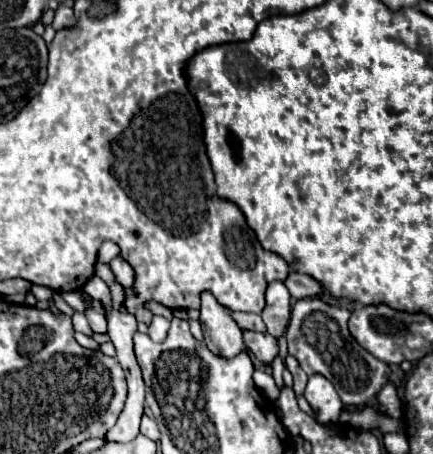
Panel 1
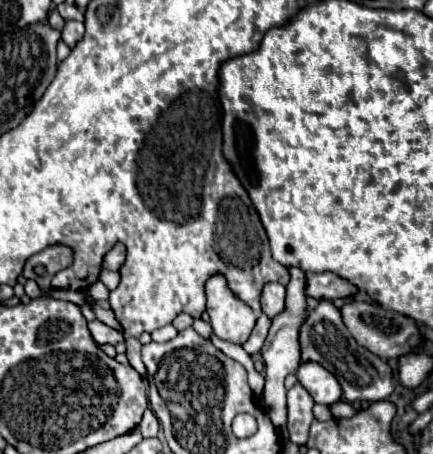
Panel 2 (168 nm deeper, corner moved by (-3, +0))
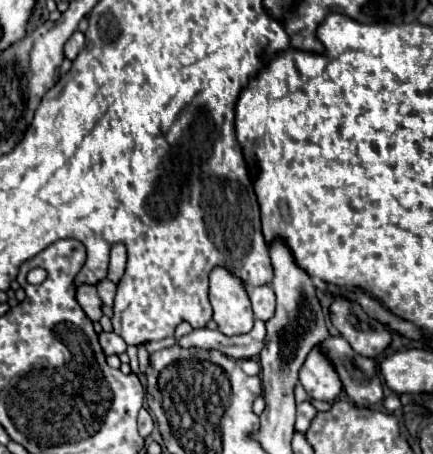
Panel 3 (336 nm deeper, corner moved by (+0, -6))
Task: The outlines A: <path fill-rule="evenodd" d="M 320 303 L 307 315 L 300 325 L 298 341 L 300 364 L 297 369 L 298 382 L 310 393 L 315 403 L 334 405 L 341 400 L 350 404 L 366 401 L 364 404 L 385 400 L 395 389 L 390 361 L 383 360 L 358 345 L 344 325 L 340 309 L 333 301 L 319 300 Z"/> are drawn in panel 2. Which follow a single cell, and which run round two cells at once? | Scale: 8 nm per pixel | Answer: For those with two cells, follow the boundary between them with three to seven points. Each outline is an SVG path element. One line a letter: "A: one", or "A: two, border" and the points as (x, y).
A: two, border (300, 364), (309, 360), (321, 364), (337, 380), (343, 399)

